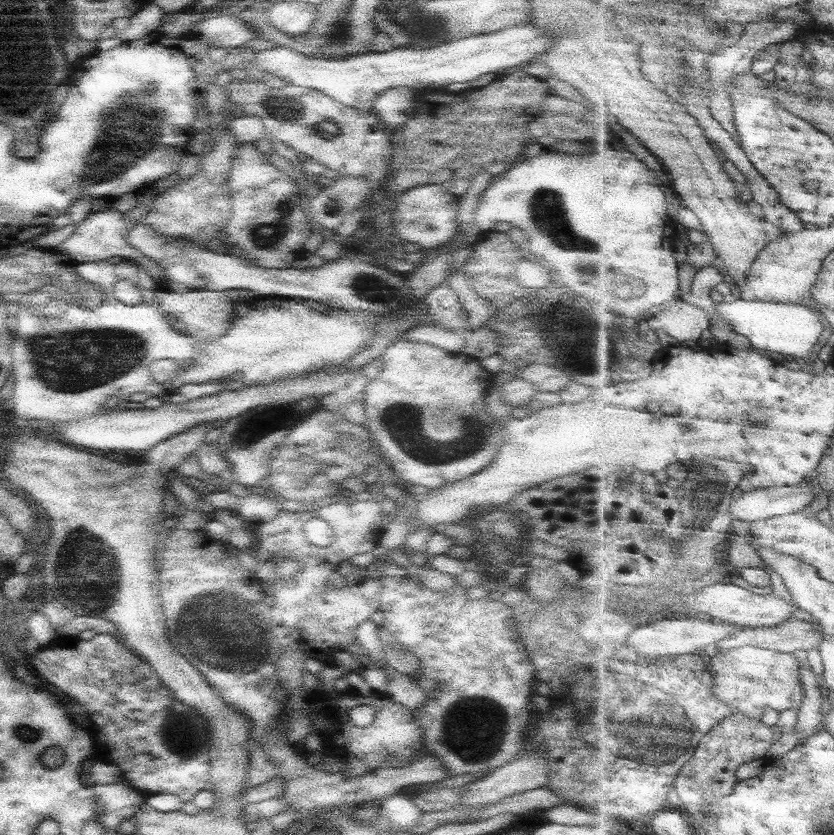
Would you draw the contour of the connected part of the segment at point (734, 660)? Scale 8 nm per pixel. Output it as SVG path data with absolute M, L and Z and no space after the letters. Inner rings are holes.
M756 645L742 648L731 648L711 655L710 672L716 680L715 693L736 711L755 718L764 718L766 710L773 708L779 713L800 708L807 698L807 688L804 687L803 664L795 655L778 652Z

